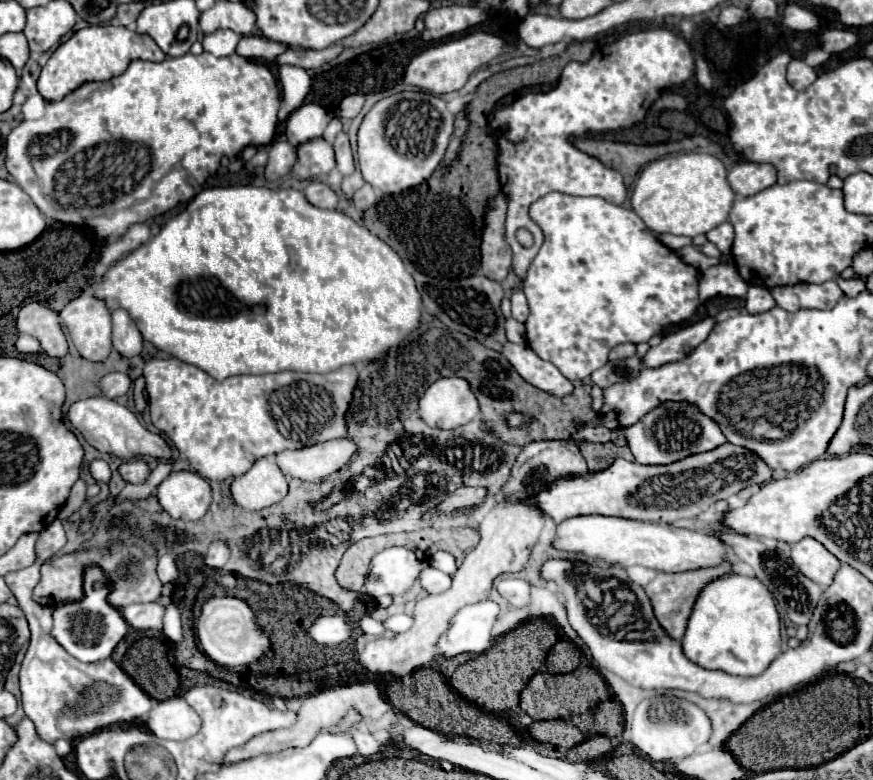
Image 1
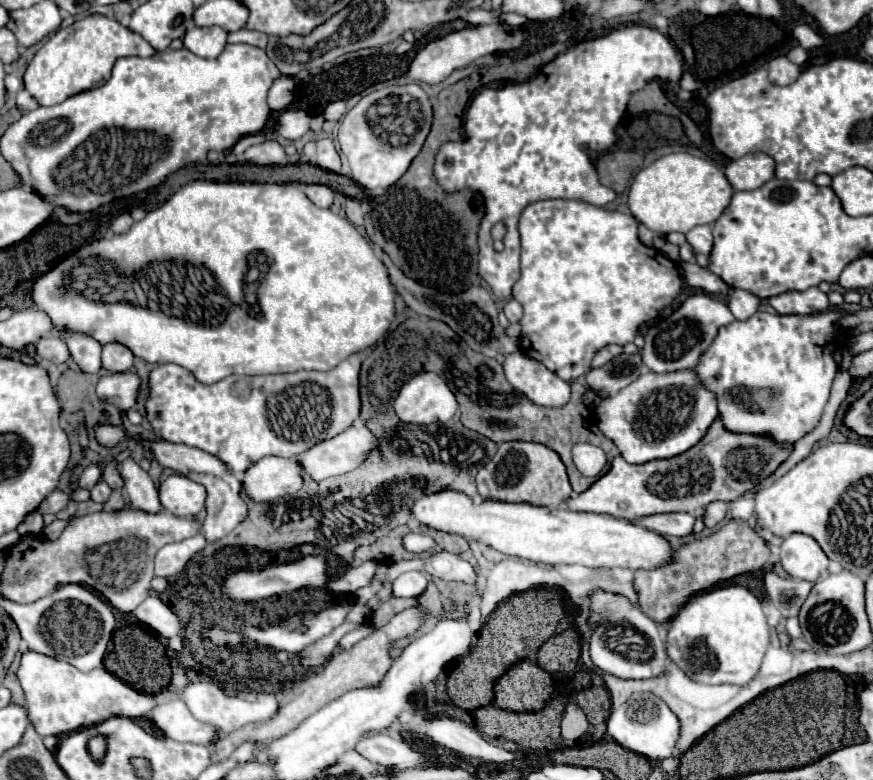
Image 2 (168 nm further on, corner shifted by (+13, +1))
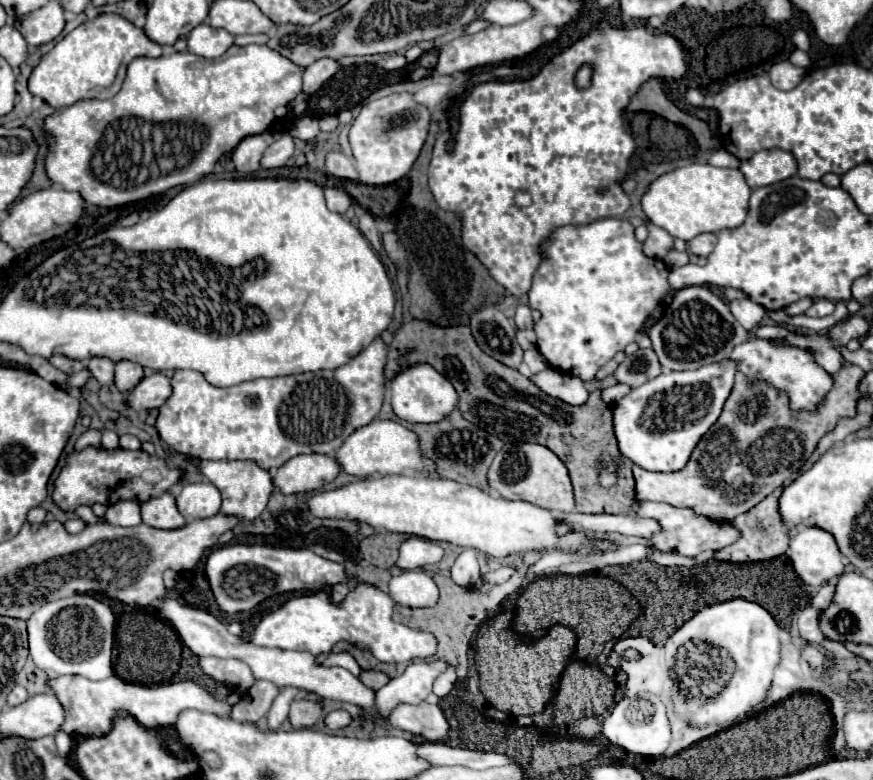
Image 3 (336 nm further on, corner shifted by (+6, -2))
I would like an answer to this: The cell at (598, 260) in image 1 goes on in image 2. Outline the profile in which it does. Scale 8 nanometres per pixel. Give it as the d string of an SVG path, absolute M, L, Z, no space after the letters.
M543 200L537 204L531 204L529 208L525 208L525 212L521 214L519 220L519 232L521 232L521 278L517 280L517 284L513 286L513 298L523 306L523 318L521 318L521 350L539 360L541 364L545 364L551 372L557 372L557 376L561 376L565 382L575 382L577 378L585 376L591 368L591 360L595 356L595 352L599 352L603 346L607 344L619 344L625 346L627 342L633 342L639 326L651 318L655 318L659 314L659 310L663 310L665 306L669 306L673 302L673 298L679 296L683 280L679 276L677 264L669 258L663 258L657 250L641 244L641 240L637 238L637 222L631 214L621 214L617 210L605 210L599 206L591 206L579 200Z

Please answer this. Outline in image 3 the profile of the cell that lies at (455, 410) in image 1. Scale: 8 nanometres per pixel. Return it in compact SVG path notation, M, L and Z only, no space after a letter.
M414 365L402 371L396 379L390 381L390 397L394 413L408 423L438 423L448 417L458 407L458 393L448 379L444 379L430 365Z

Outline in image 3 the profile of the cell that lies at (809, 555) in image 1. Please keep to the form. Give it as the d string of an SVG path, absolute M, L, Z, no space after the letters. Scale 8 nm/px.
M802 527L786 551L796 575L812 587L820 587L844 571L842 555L834 537L818 527Z

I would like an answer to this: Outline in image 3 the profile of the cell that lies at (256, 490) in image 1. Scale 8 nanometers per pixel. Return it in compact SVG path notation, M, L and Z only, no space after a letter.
M296 455L272 471L272 483L282 495L316 491L338 475L340 467L330 455Z

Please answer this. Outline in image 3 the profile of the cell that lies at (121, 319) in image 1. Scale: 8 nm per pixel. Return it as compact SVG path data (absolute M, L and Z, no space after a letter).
M118 361L116 363L114 383L120 391L130 391L142 377L144 377L144 371L138 363L132 363L132 361Z

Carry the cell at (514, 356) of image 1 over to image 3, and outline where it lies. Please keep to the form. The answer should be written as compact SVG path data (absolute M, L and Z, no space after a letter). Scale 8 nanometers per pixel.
M550 367L532 375L530 379L532 379L532 383L536 383L536 387L540 387L540 391L544 391L546 395L556 397L568 405L582 405L590 395L578 377L562 375L560 371L550 369Z

